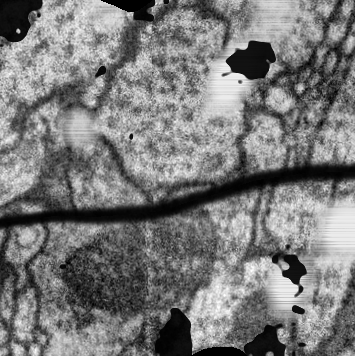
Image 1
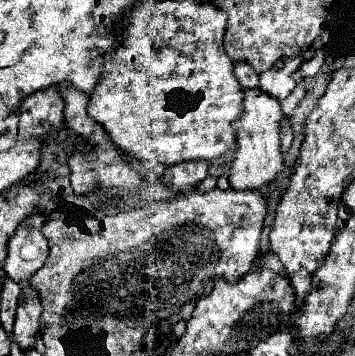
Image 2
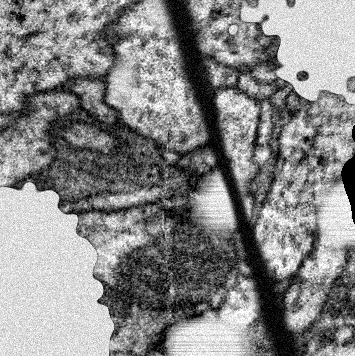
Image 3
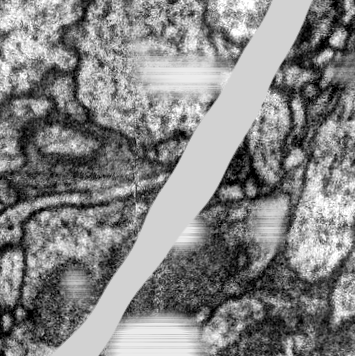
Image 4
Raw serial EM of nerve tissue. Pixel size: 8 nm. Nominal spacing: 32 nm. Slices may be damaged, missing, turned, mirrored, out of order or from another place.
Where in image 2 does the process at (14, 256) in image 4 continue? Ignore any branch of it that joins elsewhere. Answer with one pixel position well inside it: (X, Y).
(26, 328)

